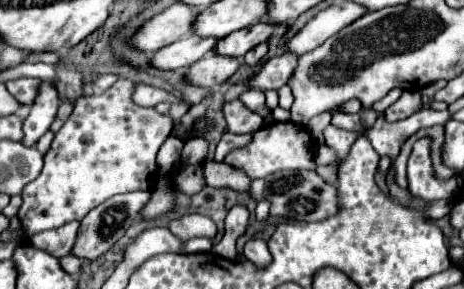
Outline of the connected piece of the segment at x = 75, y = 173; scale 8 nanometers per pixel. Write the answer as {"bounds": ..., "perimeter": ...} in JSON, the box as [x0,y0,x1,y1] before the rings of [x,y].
{"bounds":[17,79,173,237],"perimeter":[[[119,79],[107,91],[99,95],[77,99],[73,113],[69,115],[61,131],[55,135],[49,151],[45,153],[45,165],[41,169],[41,175],[23,189],[23,205],[17,217],[27,237],[31,237],[33,233],[45,231],[45,229],[57,229],[71,221],[81,221],[93,207],[101,205],[105,199],[117,193],[155,189],[157,171],[159,171],[155,157],[163,141],[171,135],[173,121],[169,115],[161,115],[151,107],[147,109],[147,107],[135,105],[131,101],[133,89],[135,87],[131,81]]]}

